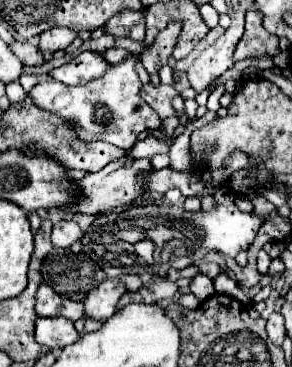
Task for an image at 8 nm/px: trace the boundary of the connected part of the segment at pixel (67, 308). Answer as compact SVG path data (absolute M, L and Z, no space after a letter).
M49 284L39 286L35 310L39 316L45 316L45 318L63 316L63 318L73 320L73 322L83 318L83 302L73 302L69 298L59 296Z

